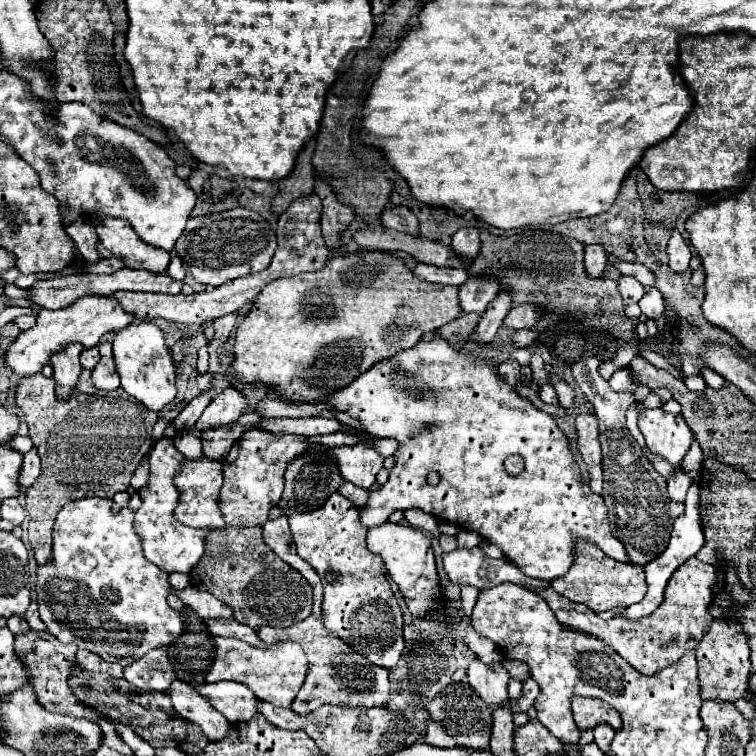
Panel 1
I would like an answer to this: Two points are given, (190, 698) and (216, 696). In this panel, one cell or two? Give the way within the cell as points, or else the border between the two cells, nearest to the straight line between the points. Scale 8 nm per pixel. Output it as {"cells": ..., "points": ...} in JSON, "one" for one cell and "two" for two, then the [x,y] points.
{"cells":"two","points":[[195,686],[199,694],[211,706],[214,706],[215,710],[221,712],[225,716],[226,721],[230,723]]}

